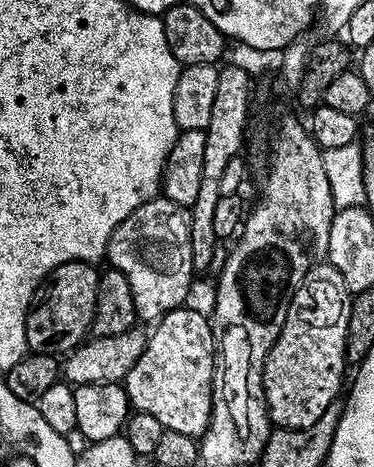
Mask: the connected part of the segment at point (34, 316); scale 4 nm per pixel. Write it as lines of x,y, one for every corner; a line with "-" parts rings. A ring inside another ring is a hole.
86,261
61,263
39,282
39,289
33,295
25,319
25,335
30,352
63,355
90,334
100,274
100,270
95,268
94,264

